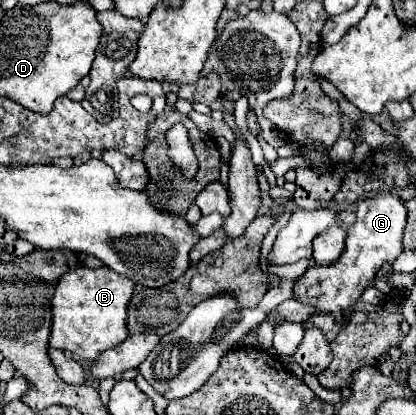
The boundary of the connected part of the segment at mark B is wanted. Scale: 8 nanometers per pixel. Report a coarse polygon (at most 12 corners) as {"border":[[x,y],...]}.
{"border":[[78,266],[52,296],[50,346],[82,362],[128,338],[134,282]]}

